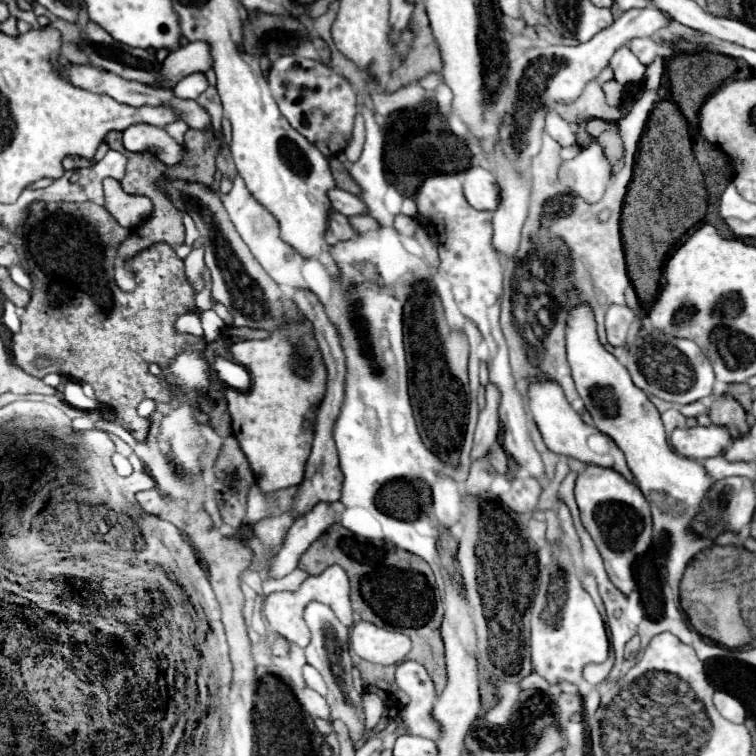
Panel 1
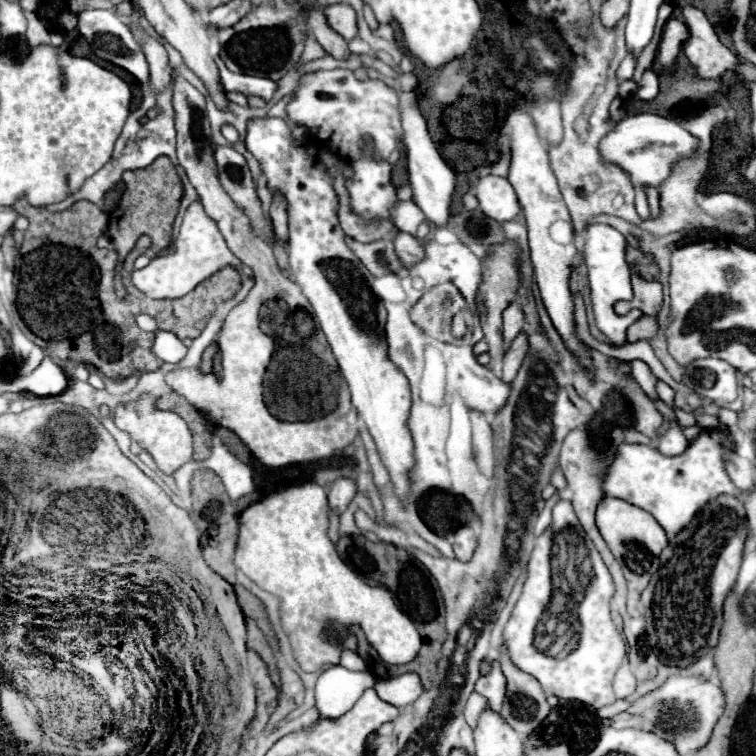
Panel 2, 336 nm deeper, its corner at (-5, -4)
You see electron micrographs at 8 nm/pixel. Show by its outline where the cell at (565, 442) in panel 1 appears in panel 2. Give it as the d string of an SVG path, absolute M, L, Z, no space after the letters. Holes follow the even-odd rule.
M702 430L682 454L672 458L658 454L654 446L620 444L618 454L604 478L606 496L622 498L650 512L666 534L678 534L690 524L696 512L720 494L740 494L726 472L726 454L734 450L734 436L728 430Z

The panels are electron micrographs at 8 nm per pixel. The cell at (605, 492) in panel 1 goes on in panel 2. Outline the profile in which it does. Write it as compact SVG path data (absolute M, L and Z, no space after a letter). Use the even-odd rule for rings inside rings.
M606 496L600 502L600 506L596 510L596 522L598 522L598 528L604 536L610 552L622 566L622 572L628 582L628 606L634 608L640 602L640 594L648 586L652 574L660 566L660 552L668 546L666 532L654 520L652 514L648 514L646 510L642 510L634 504L628 504L620 498L612 498L612 496Z

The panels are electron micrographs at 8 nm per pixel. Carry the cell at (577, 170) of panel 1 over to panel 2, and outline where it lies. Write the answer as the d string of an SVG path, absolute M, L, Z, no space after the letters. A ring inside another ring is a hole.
M656 114L626 116L600 142L602 158L606 162L614 162L614 164L622 166L630 174L630 178L632 178L632 182L636 186L636 194L638 194L638 214L640 214L640 220L646 220L650 216L648 202L646 202L642 186L646 186L646 184L660 186L672 174L674 166L680 160L696 156L698 150L700 150L700 140L696 136L692 136L676 120L662 118L662 116L656 116Z

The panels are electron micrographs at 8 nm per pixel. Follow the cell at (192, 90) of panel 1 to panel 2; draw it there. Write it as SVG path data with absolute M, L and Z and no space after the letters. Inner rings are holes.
M216 58L216 64L220 68L222 74L222 86L226 86L226 90L234 90L240 92L244 96L260 96L262 100L270 102L274 92L278 90L278 82L270 80L270 78L260 78L260 76L246 76L246 74L234 74L226 68L226 64L222 62L222 58Z

